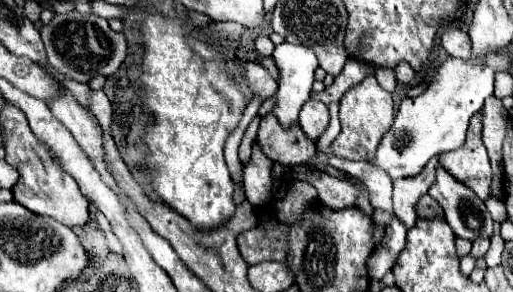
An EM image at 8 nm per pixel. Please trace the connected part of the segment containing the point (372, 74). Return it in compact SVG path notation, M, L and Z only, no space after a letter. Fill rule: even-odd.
M368 65L368 75L348 89L344 97L340 99L340 123L342 131L332 143L332 155L340 159L352 159L352 161L372 161L376 155L376 147L382 139L382 135L388 131L394 119L394 107L392 107L392 95L380 87L376 81L376 67Z

